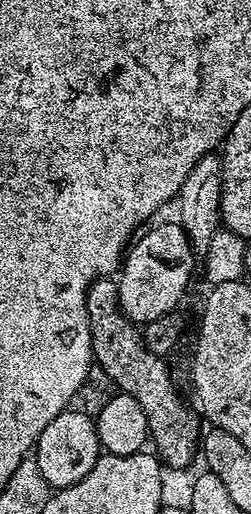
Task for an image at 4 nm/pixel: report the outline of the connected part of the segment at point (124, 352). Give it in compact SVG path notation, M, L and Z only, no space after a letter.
M99 279L86 288L86 310L90 316L90 338L97 368L112 379L115 390L132 395L150 421L149 440L163 466L182 469L200 449L200 417L178 398L178 385L170 374L167 358L157 357L142 341L139 326L118 308L118 287L113 280Z

